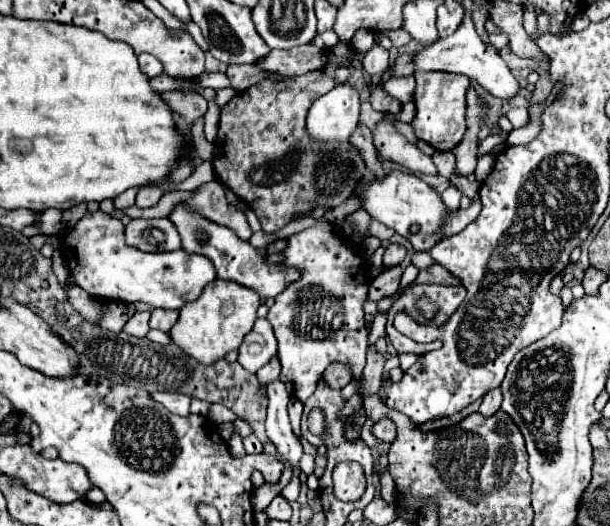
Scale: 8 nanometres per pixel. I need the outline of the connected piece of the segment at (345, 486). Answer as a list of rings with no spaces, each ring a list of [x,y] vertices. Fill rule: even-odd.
[[[342,462],[334,468],[334,496],[340,500],[358,500],[366,488],[366,478],[358,462]]]

